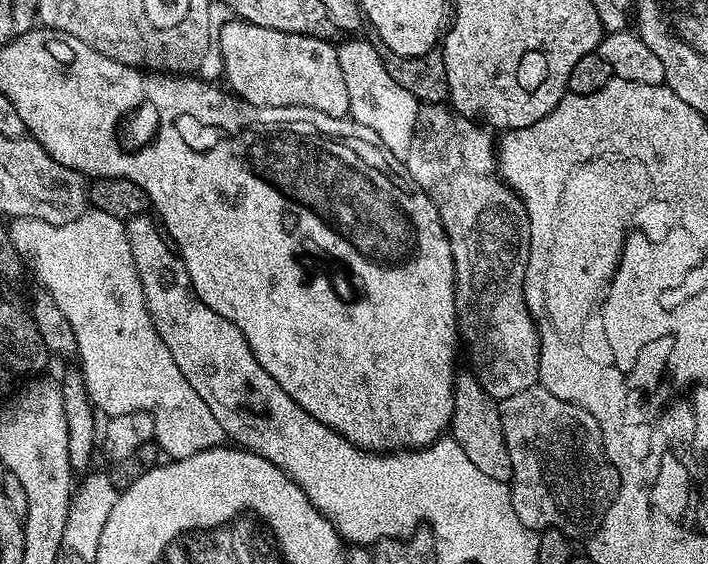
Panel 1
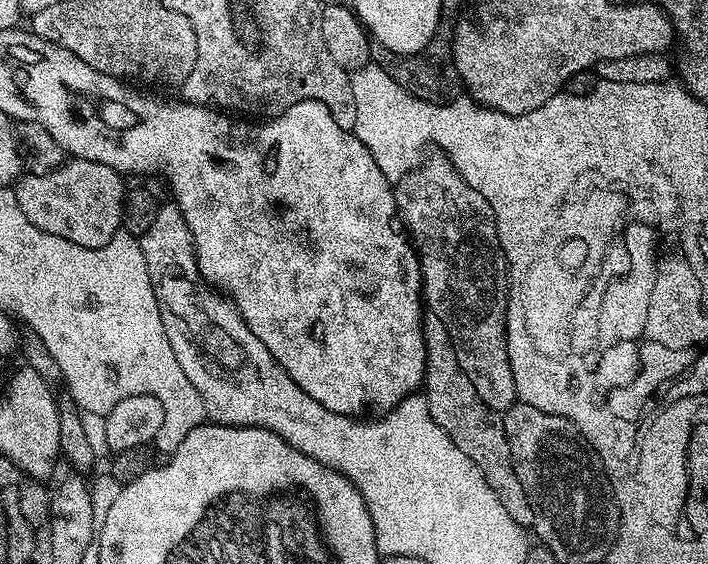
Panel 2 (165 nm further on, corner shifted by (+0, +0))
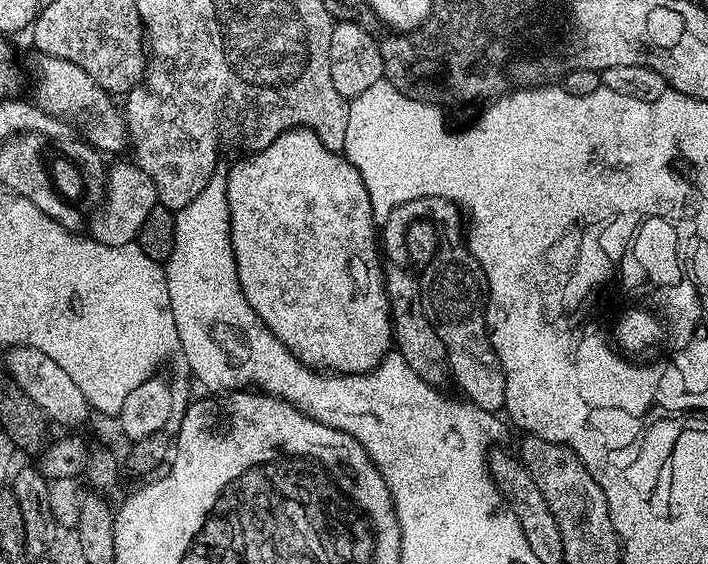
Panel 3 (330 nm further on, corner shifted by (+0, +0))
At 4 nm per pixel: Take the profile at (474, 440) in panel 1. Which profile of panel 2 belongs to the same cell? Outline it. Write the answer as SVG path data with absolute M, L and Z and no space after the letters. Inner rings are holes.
M425 311L424 314L424 345L426 346L426 366L424 367L422 395L428 401L434 422L438 422L438 426L442 426L446 434L450 434L454 446L458 446L458 450L462 450L462 454L466 454L466 458L470 458L470 462L478 466L490 490L494 490L498 502L506 506L506 514L510 514L510 518L514 518L514 522L518 522L521 528L531 529L534 522L534 510L514 470L503 415L490 410L490 406L486 406L482 398L478 398L478 390L474 390L474 382L466 378L458 362L458 354L452 345L450 330L446 330L438 314L430 311Z

